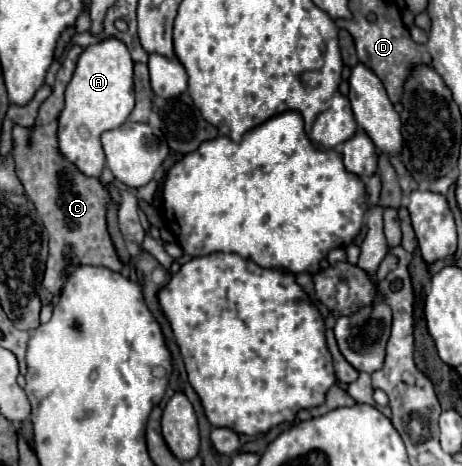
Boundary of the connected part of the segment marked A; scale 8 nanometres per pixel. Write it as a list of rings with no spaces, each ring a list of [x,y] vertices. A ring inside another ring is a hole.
[[[106,38],[84,48],[76,62],[72,80],[66,86],[66,106],[60,114],[60,152],[86,176],[100,176],[104,150],[100,134],[126,122],[134,108],[134,62],[128,48],[118,38]]]

